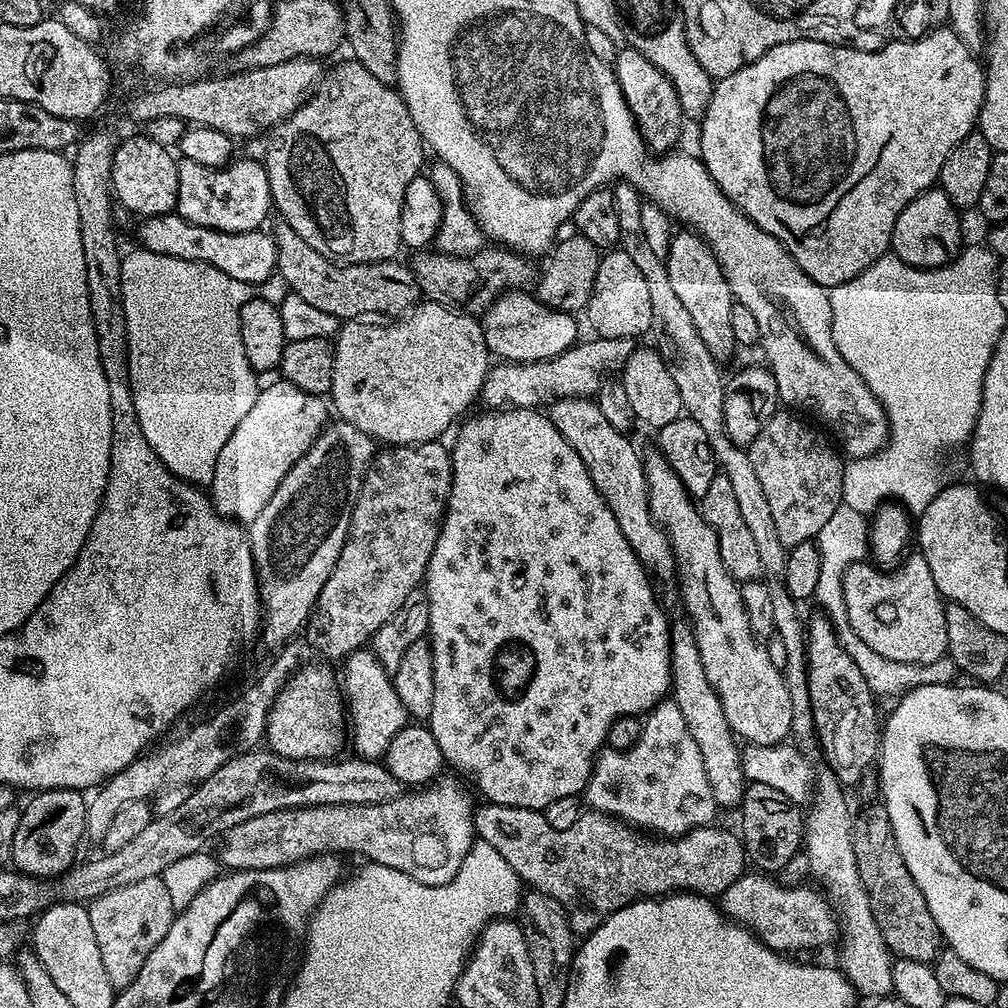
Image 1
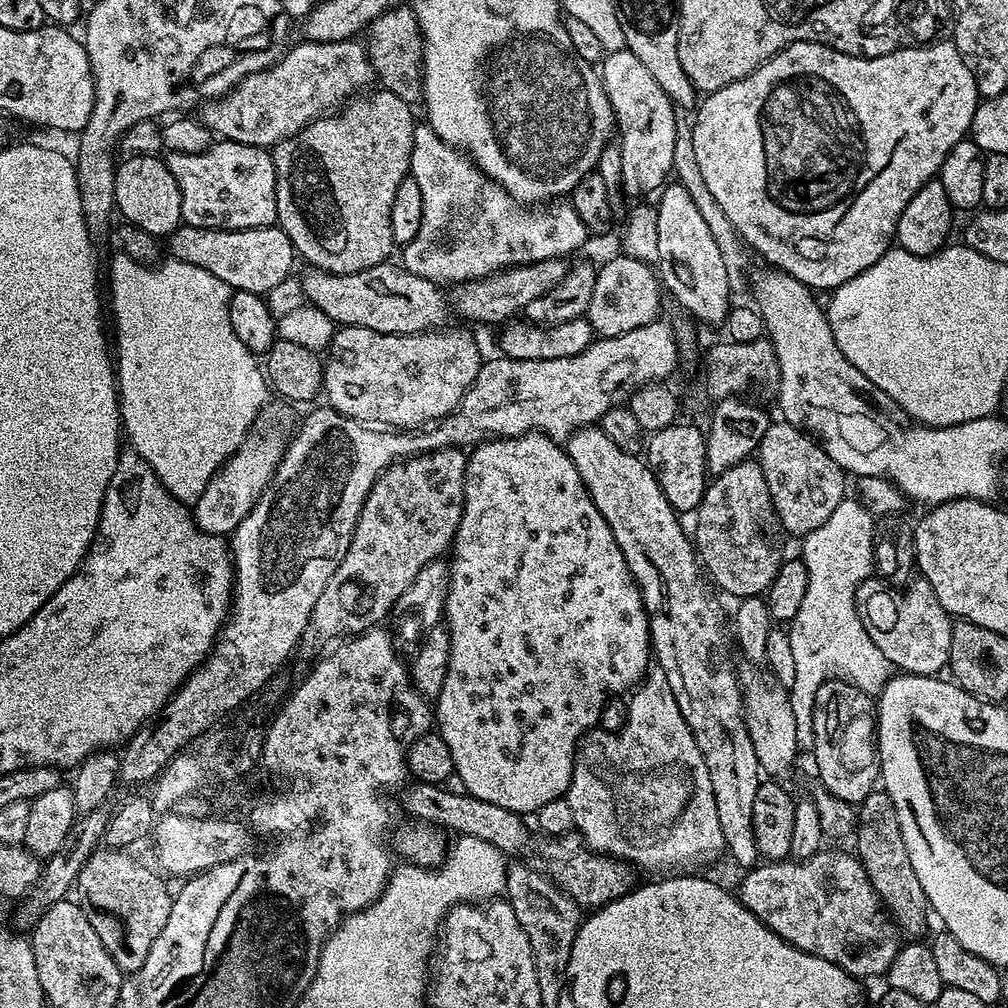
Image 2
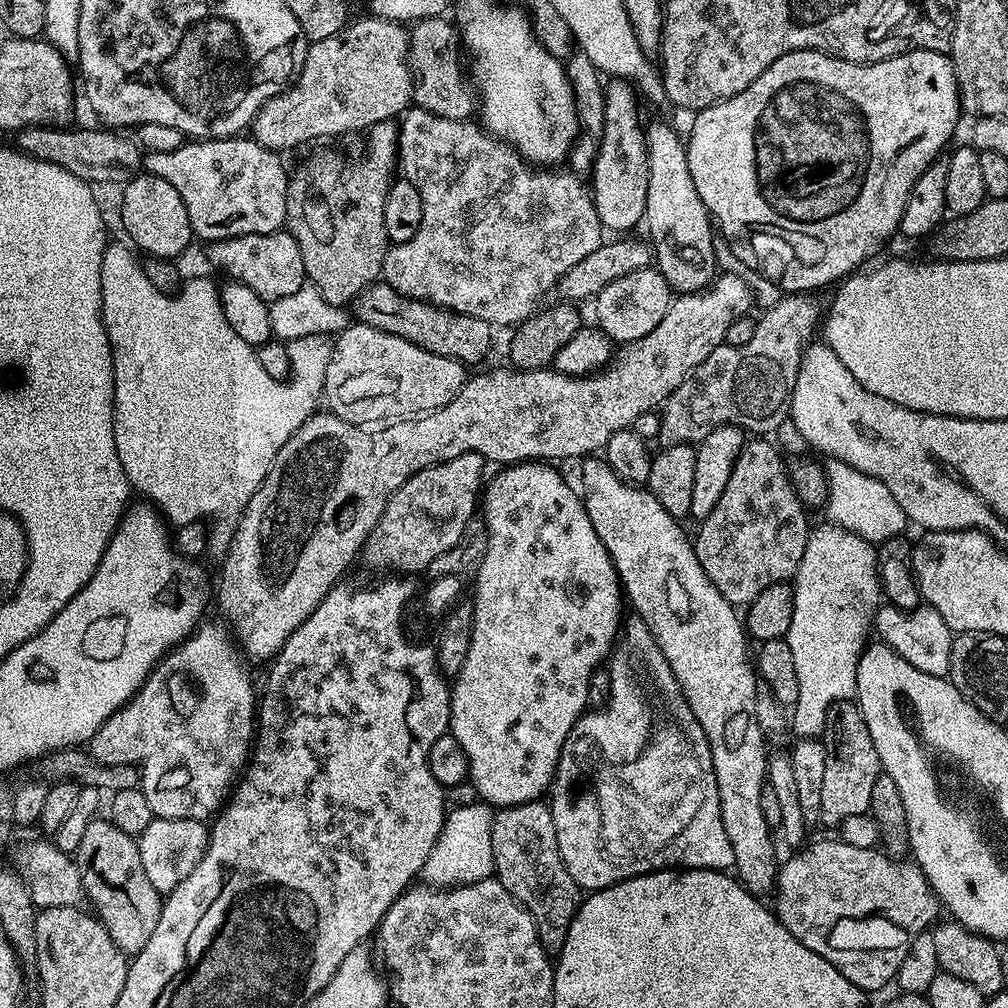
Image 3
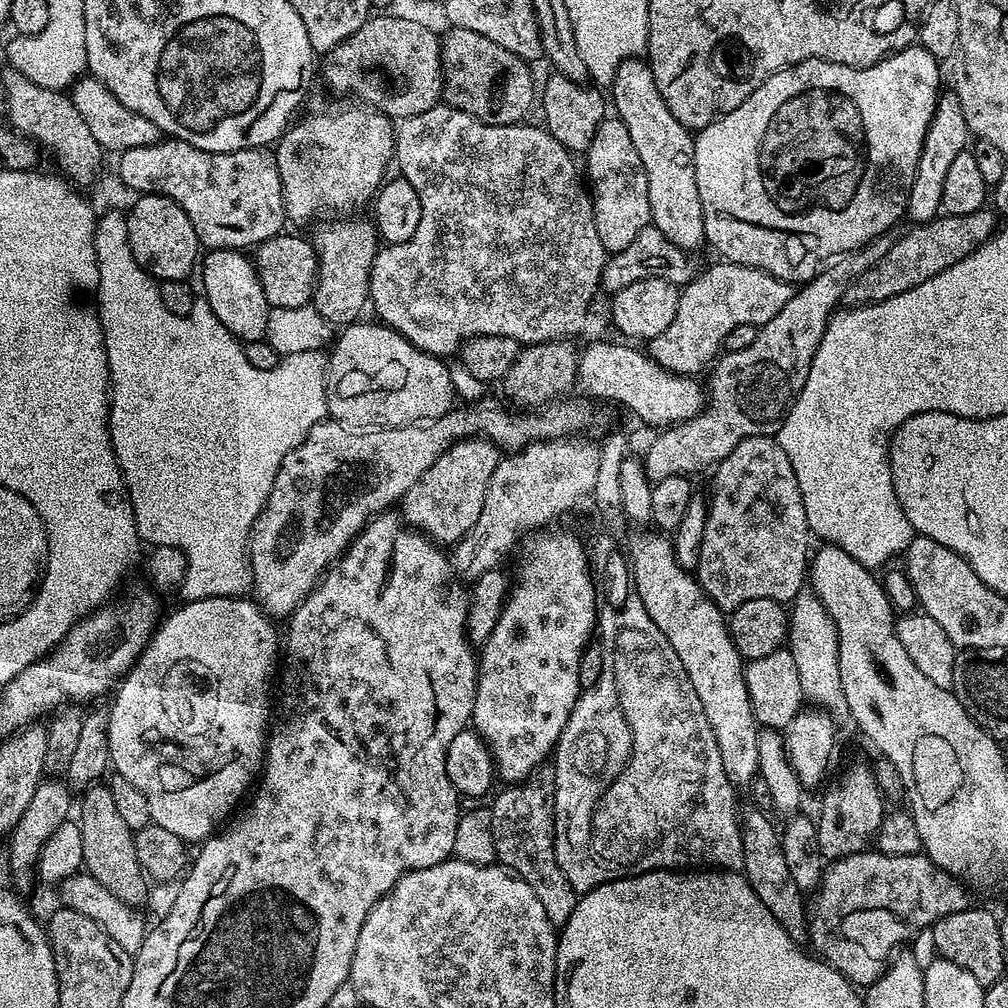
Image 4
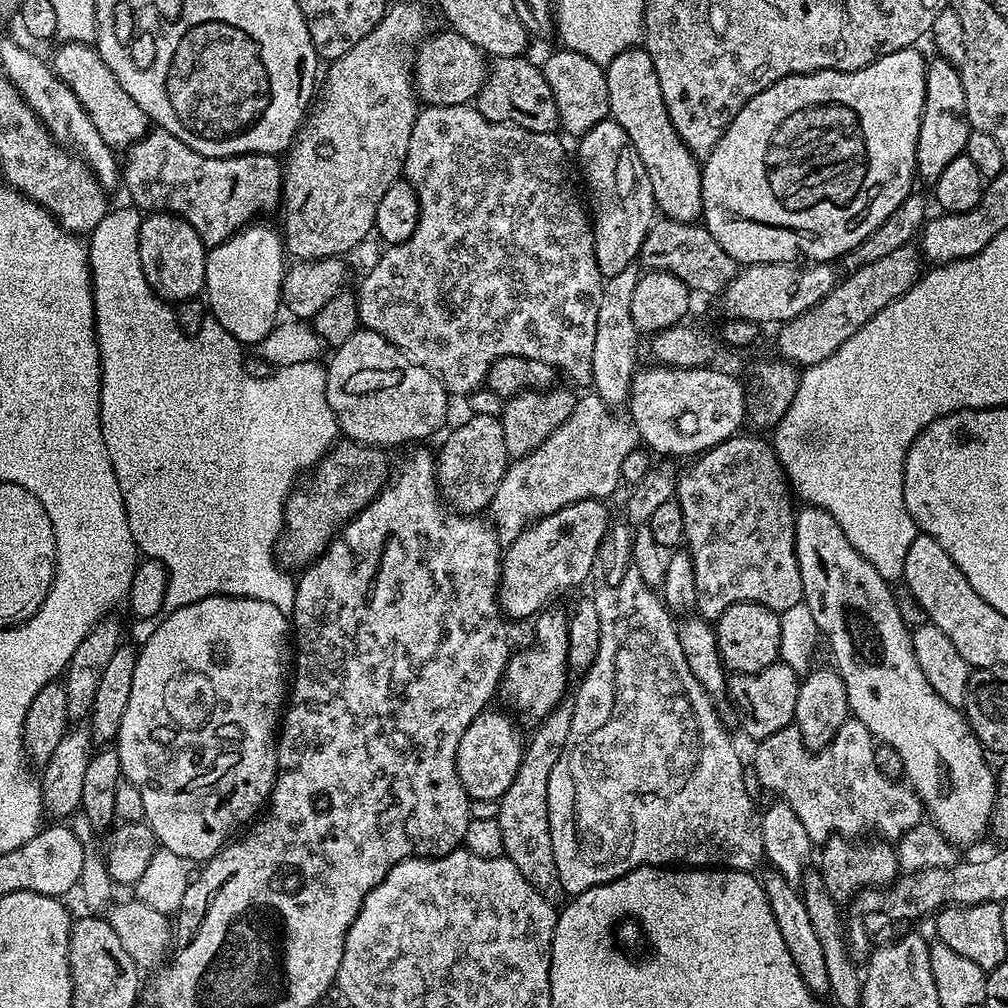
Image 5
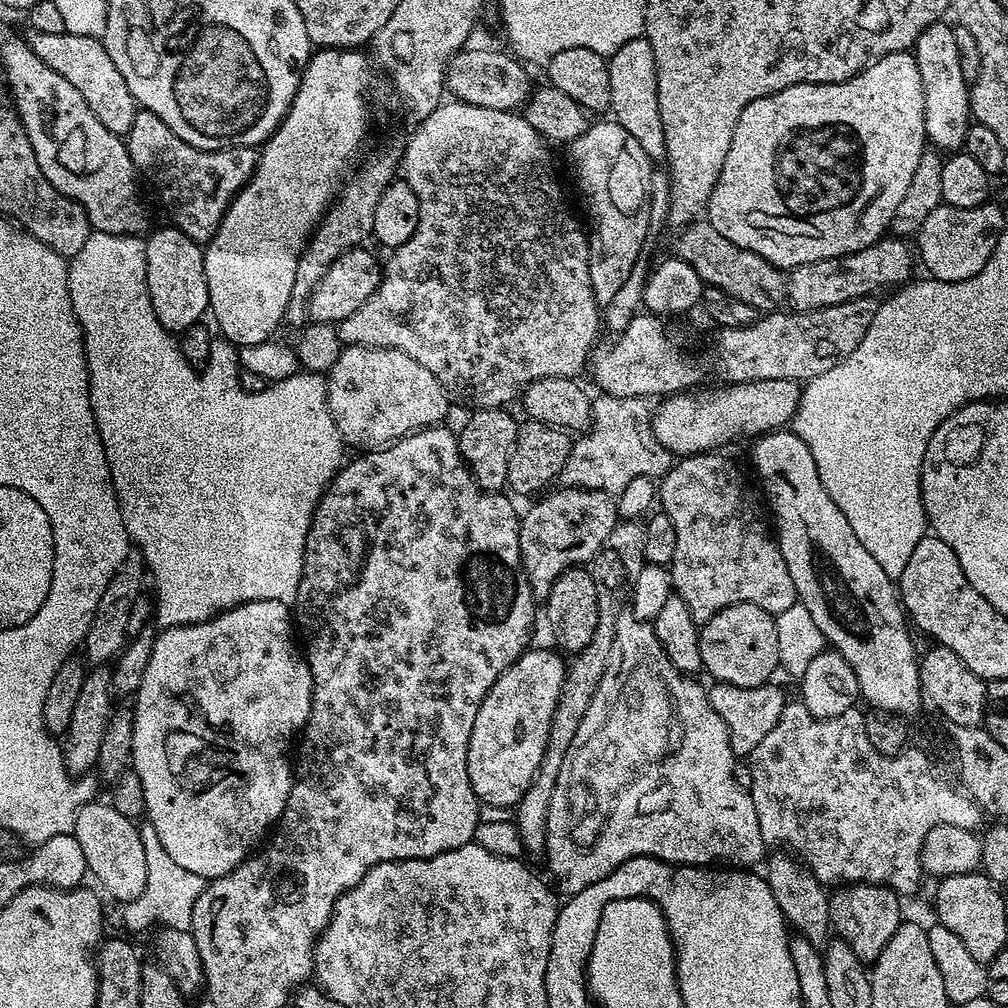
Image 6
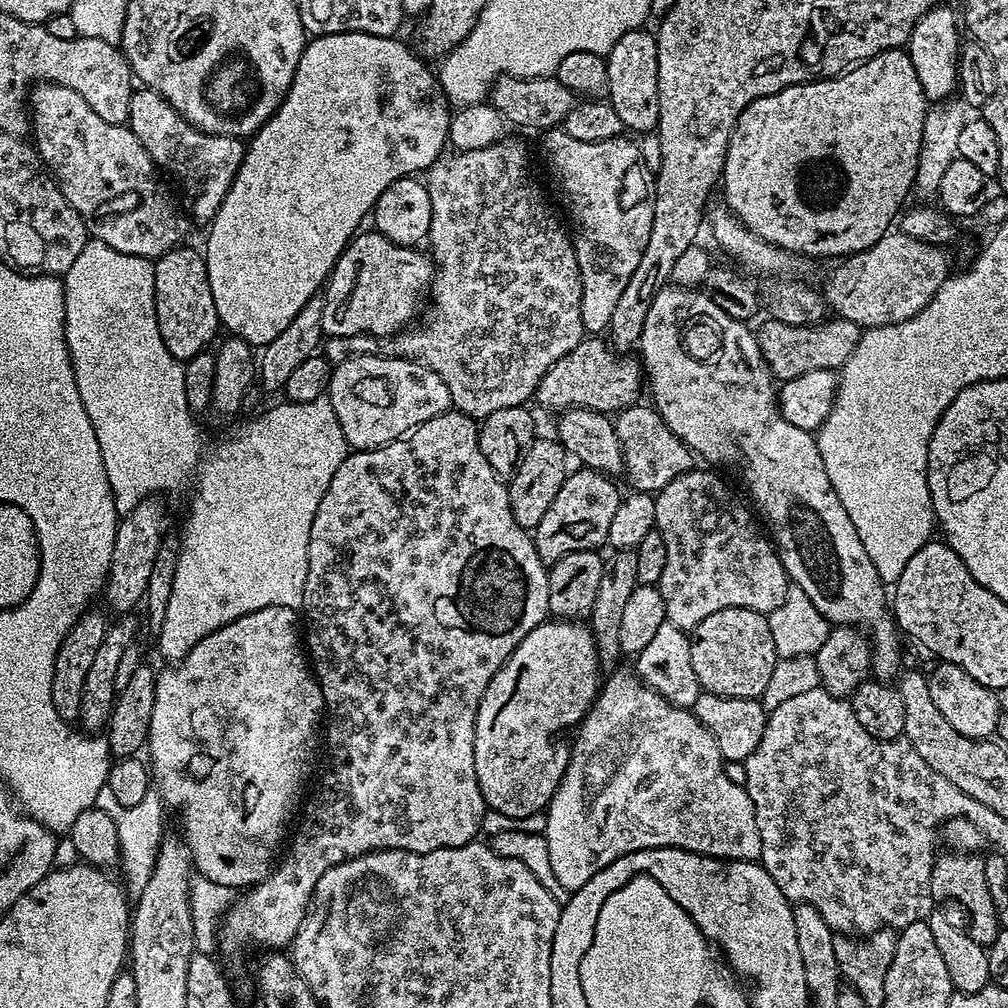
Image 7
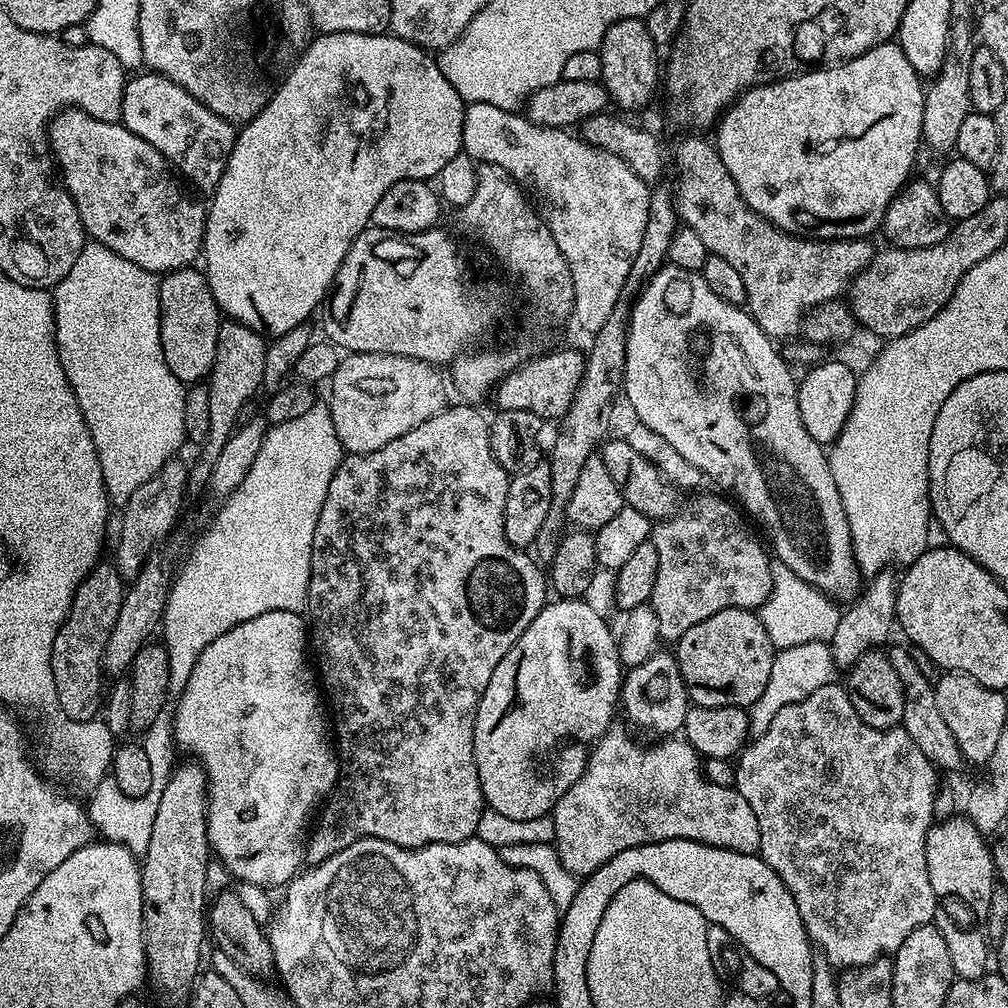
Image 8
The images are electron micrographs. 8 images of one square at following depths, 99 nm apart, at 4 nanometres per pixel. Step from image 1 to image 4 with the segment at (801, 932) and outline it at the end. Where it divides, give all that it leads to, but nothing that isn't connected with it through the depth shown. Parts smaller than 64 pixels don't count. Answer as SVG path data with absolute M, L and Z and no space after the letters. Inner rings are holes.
M865 850L843 860L833 860L825 867L806 916L811 951L831 968L837 968L854 986L873 984L885 968L862 966L858 952L846 952L846 942L842 942L842 936L836 936L836 928L844 918L856 912L884 910L890 912L894 920L900 920L902 928L913 937L924 928L931 928L945 914L966 910L970 906L968 895L969 889L961 881L948 875L923 854L888 856L877 850Z

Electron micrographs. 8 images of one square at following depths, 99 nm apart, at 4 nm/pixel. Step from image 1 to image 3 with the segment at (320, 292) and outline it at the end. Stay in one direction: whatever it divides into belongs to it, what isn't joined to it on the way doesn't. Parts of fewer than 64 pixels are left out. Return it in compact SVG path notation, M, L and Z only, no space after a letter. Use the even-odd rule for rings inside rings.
M383 282L369 285L362 291L356 297L352 310L361 323L370 325L371 328L394 333L428 352L459 360L466 366L478 363L487 354L494 332L493 327L484 319L439 308L423 300L409 300Z

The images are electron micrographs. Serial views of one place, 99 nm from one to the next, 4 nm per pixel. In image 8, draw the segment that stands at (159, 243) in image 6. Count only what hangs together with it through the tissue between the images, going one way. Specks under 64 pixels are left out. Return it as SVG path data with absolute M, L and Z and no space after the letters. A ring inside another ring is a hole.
M199 267L174 269L160 280L162 354L170 366L170 374L174 374L181 384L191 386L201 383L212 371L221 319L222 313L212 296L208 277Z

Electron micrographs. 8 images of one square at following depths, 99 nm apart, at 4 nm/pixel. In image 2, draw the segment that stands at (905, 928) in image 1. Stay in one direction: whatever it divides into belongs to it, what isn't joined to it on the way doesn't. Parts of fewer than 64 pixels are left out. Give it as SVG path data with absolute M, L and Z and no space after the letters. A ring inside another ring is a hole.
M874 790L858 805L854 828L856 828L854 854L864 863L866 874L876 891L876 897L886 909L892 923L905 937L906 935L908 938L923 937L920 935L928 924L930 912L928 899L922 890L922 882L918 882L918 874L914 874L914 866L910 866L910 854L906 854L906 842L902 842L902 830L898 826L898 814L887 792Z

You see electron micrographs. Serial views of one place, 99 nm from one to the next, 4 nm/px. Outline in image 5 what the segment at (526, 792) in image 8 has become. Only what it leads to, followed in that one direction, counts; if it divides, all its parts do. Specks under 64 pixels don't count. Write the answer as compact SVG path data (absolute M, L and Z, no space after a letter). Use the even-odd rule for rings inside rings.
M485 710L480 712L466 726L462 734L462 742L458 742L458 754L456 755L456 769L462 786L467 790L473 800L490 799L497 800L506 790L510 790L510 782L518 774L520 754L522 751L522 736L512 729L512 724L500 712Z

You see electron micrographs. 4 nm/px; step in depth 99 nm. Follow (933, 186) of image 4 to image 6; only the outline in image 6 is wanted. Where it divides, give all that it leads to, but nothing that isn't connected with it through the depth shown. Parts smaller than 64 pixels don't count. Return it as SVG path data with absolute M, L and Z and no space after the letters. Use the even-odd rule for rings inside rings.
M944 22L927 28L916 40L914 55L926 69L924 84L924 134L944 154L952 154L965 147L972 116L970 84L964 81L964 64L960 61L960 44L952 37Z

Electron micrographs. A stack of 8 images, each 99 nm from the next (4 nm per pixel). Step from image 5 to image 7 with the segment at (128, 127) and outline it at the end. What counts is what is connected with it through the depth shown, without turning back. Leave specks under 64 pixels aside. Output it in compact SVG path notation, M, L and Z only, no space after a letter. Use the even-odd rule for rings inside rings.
M20 20L20 28L26 25L28 32L24 32L24 40L20 40L24 48L16 48L20 56L12 60L12 72L16 72L16 76L37 76L37 81L66 86L86 98L90 110L94 110L98 118L106 118L111 124L127 125L134 91L133 76L92 76L92 38L82 35L73 40L54 38L44 24L28 24Z

